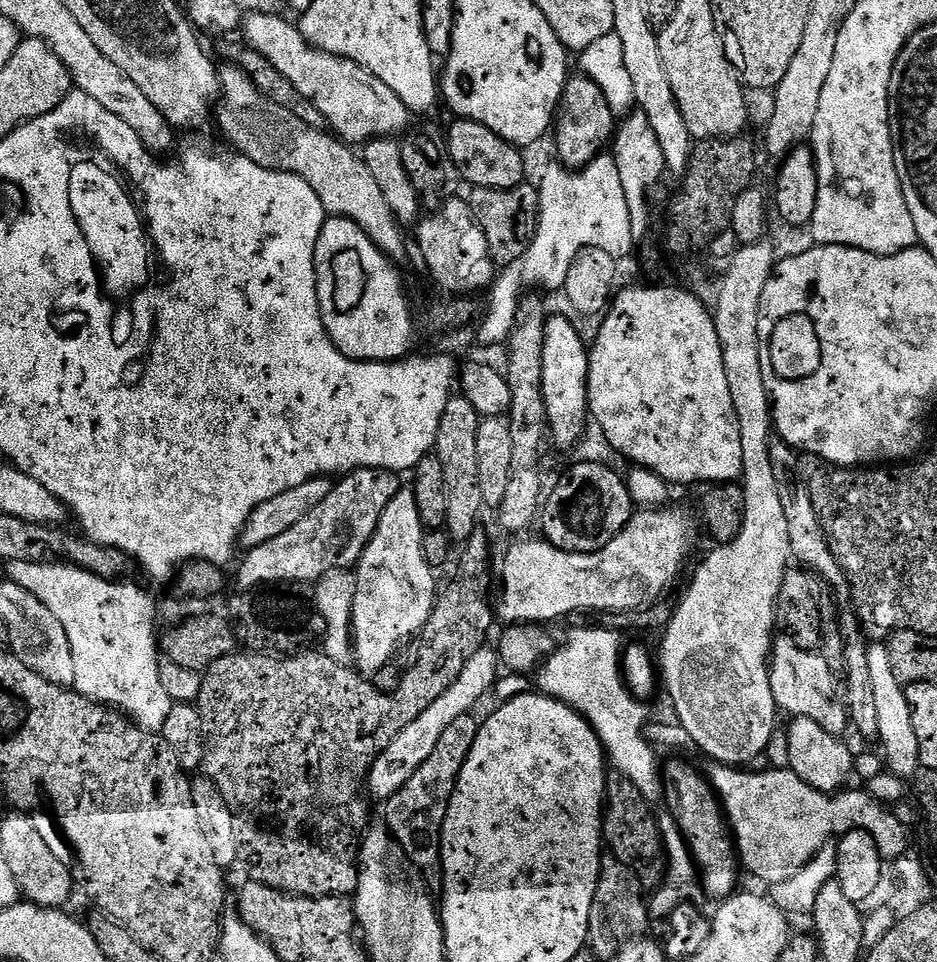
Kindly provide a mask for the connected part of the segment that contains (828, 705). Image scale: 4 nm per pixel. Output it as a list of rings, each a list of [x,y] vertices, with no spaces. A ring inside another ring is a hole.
[[[782,636],[773,643],[773,653],[770,657],[770,676],[772,692],[776,705],[791,717],[811,718],[827,733],[841,737],[849,729],[849,711],[836,690],[836,680],[831,666],[821,653],[804,650],[789,636]]]

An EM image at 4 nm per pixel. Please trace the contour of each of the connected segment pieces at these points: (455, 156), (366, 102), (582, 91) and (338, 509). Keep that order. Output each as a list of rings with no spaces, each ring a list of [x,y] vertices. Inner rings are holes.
[[[456,118],[453,121],[448,130],[446,151],[454,166],[458,166],[461,177],[467,183],[469,180],[472,188],[506,190],[525,183],[524,156],[520,153],[523,151],[517,145],[506,142],[501,136],[494,134],[494,130],[473,120]]]
[[[283,15],[249,16],[242,25],[245,36],[243,39],[247,47],[265,56],[270,66],[278,70],[278,74],[286,74],[286,78],[294,82],[294,87],[305,98],[310,98],[310,102],[314,102],[318,110],[322,110],[328,128],[339,139],[352,146],[363,146],[369,140],[380,137],[396,138],[409,131],[408,108],[402,98],[398,98],[398,94],[394,94],[394,90],[390,90],[390,86],[382,82],[382,78],[370,74],[368,68],[353,60],[344,60],[340,56],[318,51],[308,43],[293,21],[291,24],[284,19]]]
[[[583,74],[569,75],[568,82],[564,86],[564,97],[560,100],[558,115],[554,121],[554,136],[556,132],[556,152],[559,163],[564,167],[579,170],[587,167],[589,163],[605,151],[604,148],[613,143],[614,133],[618,128],[618,118],[610,110],[610,102],[606,100],[606,94],[595,84],[591,78]]]
[[[358,468],[347,473],[341,484],[337,483],[332,492],[298,526],[290,526],[286,534],[266,542],[266,546],[253,548],[240,564],[236,580],[241,589],[256,590],[261,586],[272,586],[275,580],[324,579],[328,572],[337,569],[355,569],[362,554],[374,538],[382,514],[392,499],[402,490],[401,477],[381,468]]]

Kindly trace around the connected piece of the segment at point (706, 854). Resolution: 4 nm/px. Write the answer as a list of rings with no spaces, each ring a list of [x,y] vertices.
[[[672,764],[666,768],[667,787],[668,784],[672,787],[672,792],[680,803],[680,809],[675,809],[674,812],[676,824],[688,843],[693,861],[698,865],[703,891],[708,896],[717,896],[717,901],[723,902],[737,891],[736,883],[740,880],[742,868],[738,863],[738,852],[733,841],[724,837],[726,816],[722,805],[711,783],[701,773],[700,776],[688,764]]]

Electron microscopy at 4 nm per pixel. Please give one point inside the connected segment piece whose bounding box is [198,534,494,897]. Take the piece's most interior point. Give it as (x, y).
(291, 742)

